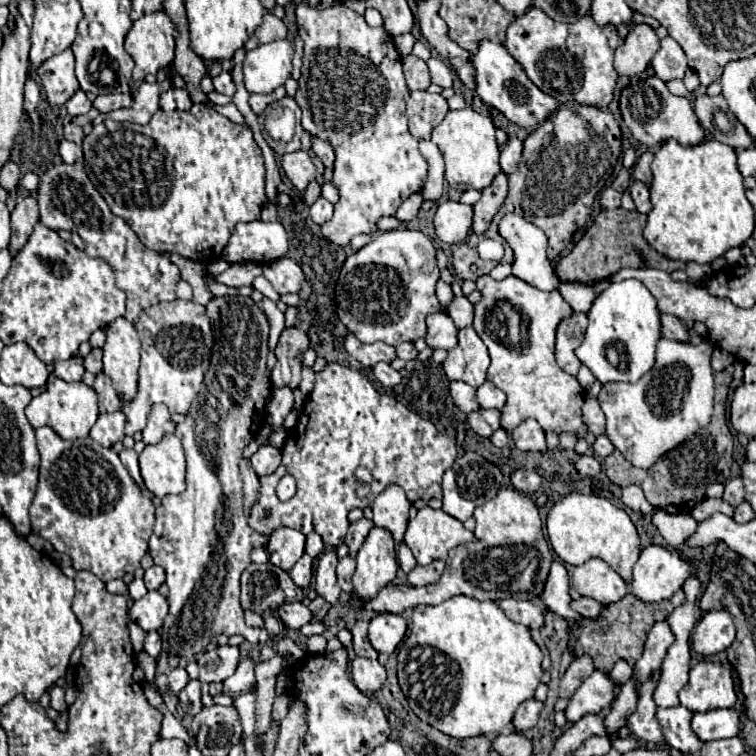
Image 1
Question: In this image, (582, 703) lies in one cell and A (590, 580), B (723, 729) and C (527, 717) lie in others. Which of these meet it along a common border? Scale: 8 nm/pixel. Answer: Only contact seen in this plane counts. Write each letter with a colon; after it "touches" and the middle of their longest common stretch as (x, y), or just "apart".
A: apart
B: apart
C: apart

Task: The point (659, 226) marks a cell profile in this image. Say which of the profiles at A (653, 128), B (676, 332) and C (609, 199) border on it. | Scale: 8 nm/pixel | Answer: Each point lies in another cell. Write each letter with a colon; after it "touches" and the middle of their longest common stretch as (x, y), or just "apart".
A: touches (680, 142)
B: apart
C: apart

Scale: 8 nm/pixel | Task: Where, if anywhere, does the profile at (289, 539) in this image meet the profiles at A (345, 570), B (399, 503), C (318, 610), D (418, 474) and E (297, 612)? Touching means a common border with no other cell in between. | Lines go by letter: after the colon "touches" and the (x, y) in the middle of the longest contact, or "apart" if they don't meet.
A: apart
B: apart
C: apart
D: touches (289, 526)
E: apart

